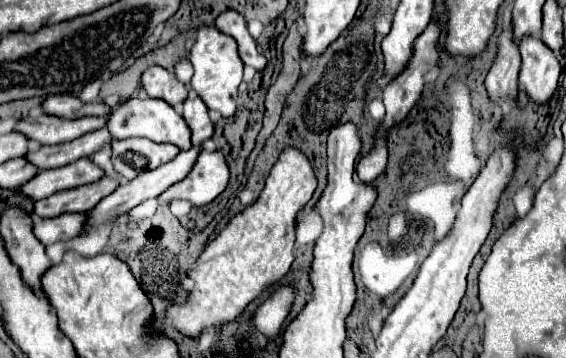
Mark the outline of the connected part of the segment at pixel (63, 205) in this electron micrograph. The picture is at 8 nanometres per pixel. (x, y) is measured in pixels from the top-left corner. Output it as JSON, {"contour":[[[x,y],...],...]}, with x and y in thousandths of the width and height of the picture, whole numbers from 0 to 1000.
{"contour":[[[182,494],[171,511],[157,511],[122,534],[104,534],[83,556],[65,561],[58,595],[69,606],[101,606],[108,595],[161,589],[182,550],[196,545],[207,522],[210,522],[207,500]]]}

